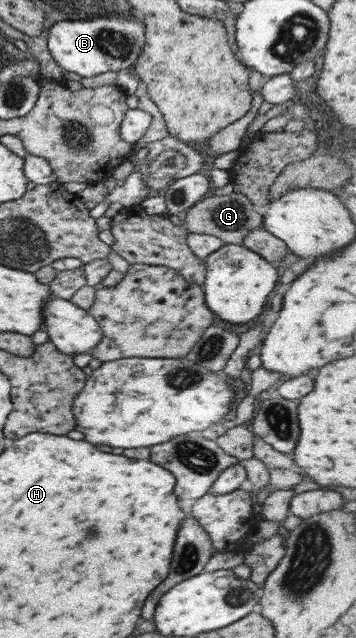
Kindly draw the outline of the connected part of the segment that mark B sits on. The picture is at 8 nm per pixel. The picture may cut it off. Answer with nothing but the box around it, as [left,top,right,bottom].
[47,16,145,77]

